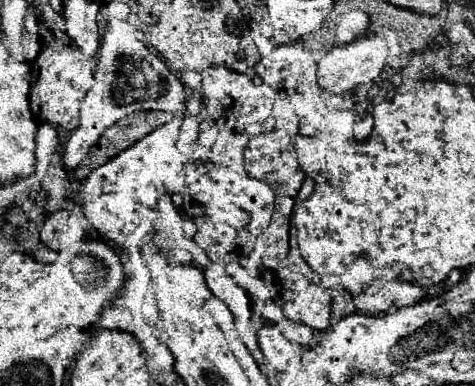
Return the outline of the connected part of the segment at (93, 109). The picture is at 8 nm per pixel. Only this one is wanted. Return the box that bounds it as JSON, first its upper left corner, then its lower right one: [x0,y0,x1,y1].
[63,19,183,169]

